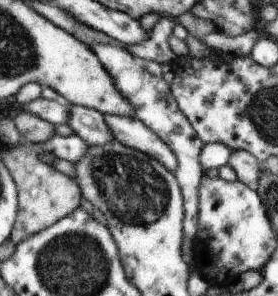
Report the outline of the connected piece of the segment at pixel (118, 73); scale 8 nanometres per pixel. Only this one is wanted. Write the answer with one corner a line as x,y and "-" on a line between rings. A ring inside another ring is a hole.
90,45
90,48
97,53
98,59
105,65
109,74
114,79
114,84
126,96
130,103
137,109
137,118
142,123
147,124
150,129
164,141
172,153
178,159
178,169
175,175
180,180
182,191
185,195
185,256
186,263
190,267
194,264
194,239
198,235
198,213
201,210
200,193
201,182
203,181
204,171
200,165
200,154
205,142
197,135
196,129
190,123
189,117
178,107
177,99
173,95
171,84
164,81
162,64
156,61
140,59
133,52
127,52
120,45

